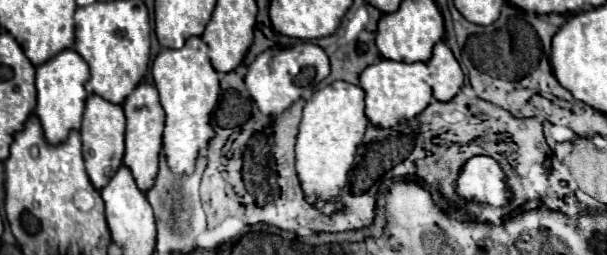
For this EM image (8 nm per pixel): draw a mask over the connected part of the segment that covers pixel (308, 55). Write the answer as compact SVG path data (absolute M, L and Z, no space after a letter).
M300 42L292 48L278 50L268 49L262 52L250 66L246 74L246 88L256 102L258 110L266 116L278 116L286 108L290 108L300 98L310 98L314 88L330 74L330 64L326 58L326 52L312 44L312 42Z

